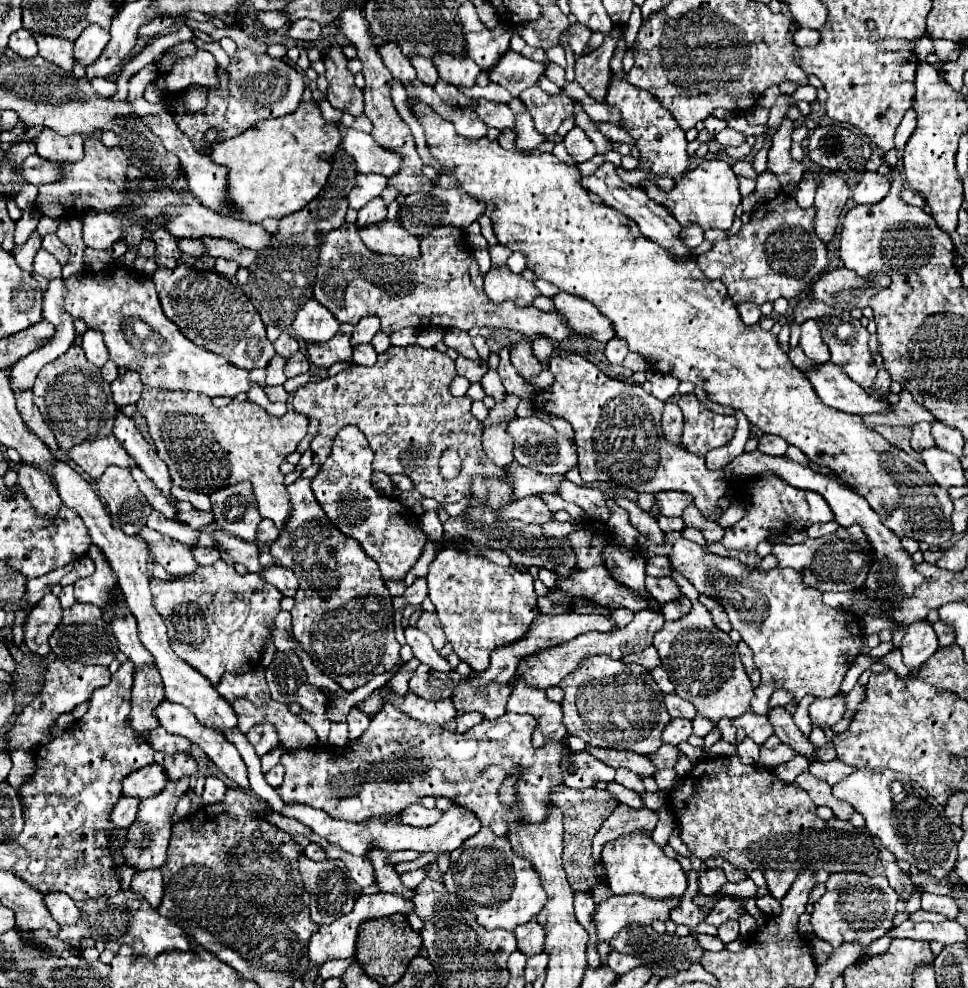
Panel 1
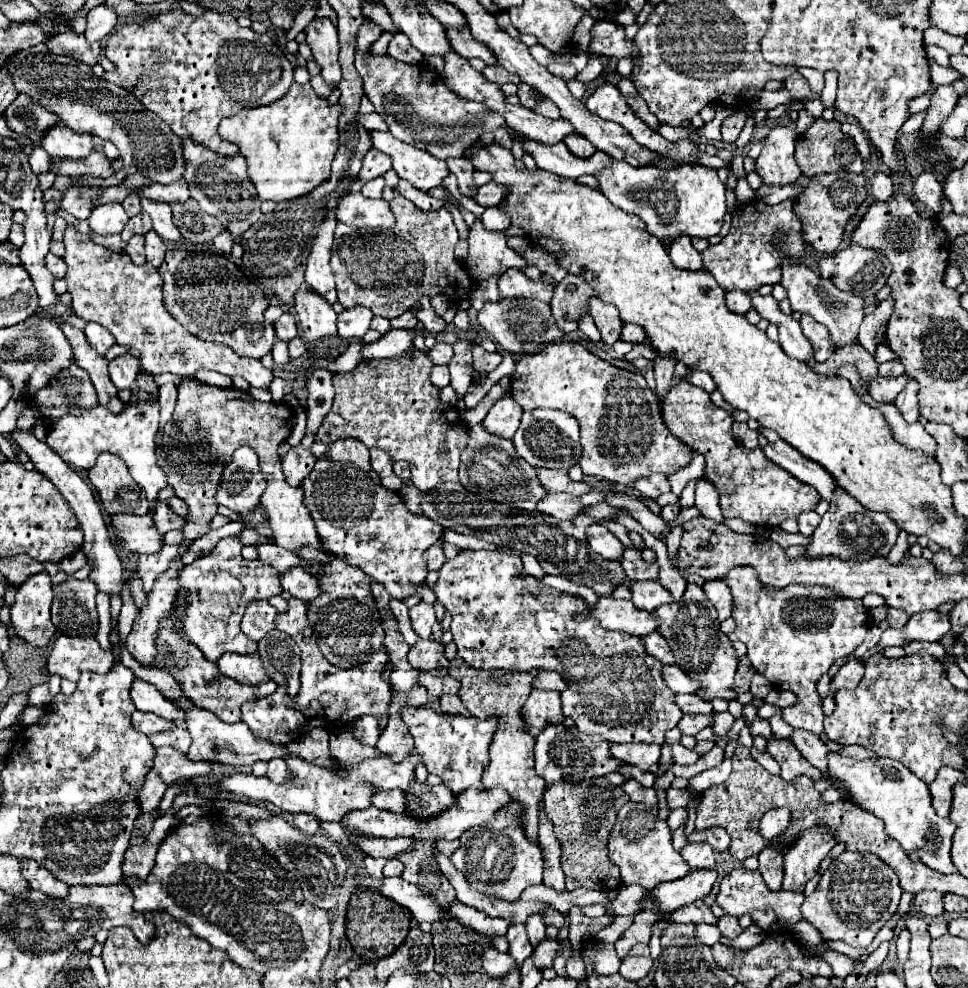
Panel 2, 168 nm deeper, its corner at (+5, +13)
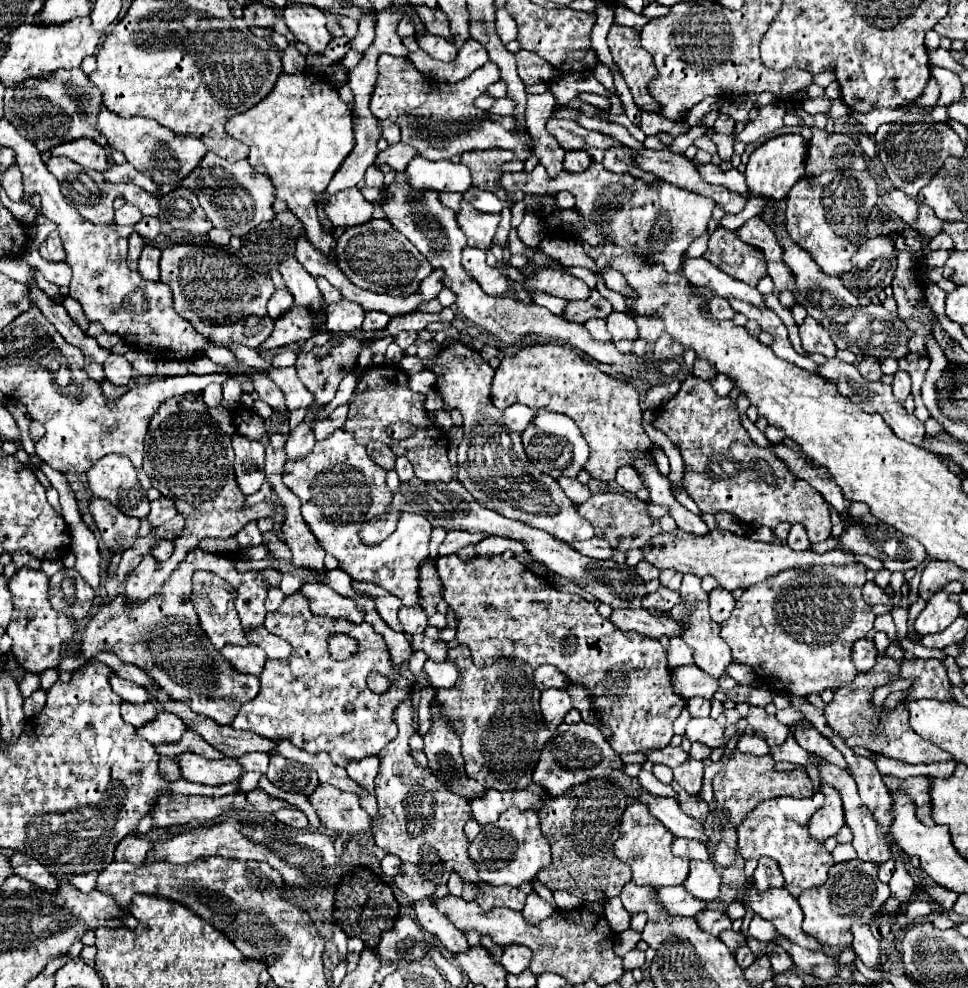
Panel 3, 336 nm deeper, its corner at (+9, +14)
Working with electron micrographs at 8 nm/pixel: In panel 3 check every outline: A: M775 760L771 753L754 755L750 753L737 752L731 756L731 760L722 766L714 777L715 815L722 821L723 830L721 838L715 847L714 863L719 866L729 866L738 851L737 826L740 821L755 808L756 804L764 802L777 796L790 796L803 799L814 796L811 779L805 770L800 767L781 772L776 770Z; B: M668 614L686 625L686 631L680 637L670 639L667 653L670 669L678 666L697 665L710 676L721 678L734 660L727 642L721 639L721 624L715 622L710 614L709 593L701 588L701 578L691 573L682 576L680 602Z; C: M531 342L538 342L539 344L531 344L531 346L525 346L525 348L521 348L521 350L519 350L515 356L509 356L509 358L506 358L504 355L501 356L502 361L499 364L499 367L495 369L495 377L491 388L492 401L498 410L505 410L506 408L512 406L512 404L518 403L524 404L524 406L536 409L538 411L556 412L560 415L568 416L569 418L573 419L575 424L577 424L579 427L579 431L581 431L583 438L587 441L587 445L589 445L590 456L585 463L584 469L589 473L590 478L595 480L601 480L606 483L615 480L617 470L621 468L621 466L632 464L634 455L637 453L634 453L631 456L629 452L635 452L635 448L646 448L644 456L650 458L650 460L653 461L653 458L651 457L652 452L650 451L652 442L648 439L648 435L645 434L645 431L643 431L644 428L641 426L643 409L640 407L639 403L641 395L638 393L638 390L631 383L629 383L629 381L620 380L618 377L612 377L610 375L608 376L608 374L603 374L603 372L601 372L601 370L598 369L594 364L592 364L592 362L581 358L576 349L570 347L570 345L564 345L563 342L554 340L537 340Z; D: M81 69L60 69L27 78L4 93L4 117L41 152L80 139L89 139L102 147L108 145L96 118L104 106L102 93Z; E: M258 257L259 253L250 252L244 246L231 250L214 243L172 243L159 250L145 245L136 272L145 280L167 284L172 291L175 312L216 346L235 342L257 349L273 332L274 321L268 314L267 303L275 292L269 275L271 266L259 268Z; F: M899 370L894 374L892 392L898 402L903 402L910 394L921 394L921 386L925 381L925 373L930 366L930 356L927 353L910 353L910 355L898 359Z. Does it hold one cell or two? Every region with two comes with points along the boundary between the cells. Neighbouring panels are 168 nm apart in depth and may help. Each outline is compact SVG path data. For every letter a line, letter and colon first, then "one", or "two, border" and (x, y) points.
A: one
B: two, border (680, 636), (693, 649), (695, 664)
C: one
D: one
E: two, border (162, 250), (159, 258), (160, 280)
F: two, border (899, 369), (903, 369), (908, 374), (912, 393)

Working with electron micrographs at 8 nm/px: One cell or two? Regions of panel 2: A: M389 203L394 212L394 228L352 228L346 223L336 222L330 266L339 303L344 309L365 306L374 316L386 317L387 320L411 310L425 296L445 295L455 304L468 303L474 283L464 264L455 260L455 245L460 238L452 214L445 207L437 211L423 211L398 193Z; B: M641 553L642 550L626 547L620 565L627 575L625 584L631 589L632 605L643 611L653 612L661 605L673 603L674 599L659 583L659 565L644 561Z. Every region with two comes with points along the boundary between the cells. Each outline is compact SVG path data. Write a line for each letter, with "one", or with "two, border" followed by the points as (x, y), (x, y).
A: one
B: two, border (627, 578), (653, 579), (658, 582)

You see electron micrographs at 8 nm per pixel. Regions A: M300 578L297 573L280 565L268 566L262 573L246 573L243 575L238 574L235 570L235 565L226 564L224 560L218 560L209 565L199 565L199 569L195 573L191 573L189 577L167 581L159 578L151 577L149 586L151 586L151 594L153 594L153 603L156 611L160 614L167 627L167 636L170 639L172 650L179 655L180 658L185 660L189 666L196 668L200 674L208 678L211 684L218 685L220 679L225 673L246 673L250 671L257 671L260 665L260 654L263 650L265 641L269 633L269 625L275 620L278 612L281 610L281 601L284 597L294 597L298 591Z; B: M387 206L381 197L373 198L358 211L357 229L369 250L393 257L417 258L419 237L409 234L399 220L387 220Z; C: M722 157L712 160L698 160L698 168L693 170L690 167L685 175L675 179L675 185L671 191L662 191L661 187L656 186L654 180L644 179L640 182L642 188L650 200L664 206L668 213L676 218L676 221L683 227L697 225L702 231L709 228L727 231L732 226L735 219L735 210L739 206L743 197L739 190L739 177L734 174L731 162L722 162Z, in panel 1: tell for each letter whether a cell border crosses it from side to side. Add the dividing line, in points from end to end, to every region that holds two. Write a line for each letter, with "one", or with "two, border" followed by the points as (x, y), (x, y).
A: two, border (260, 573), (265, 580), (269, 581), (285, 596)
B: two, border (385, 219), (374, 224), (357, 227)
C: one

